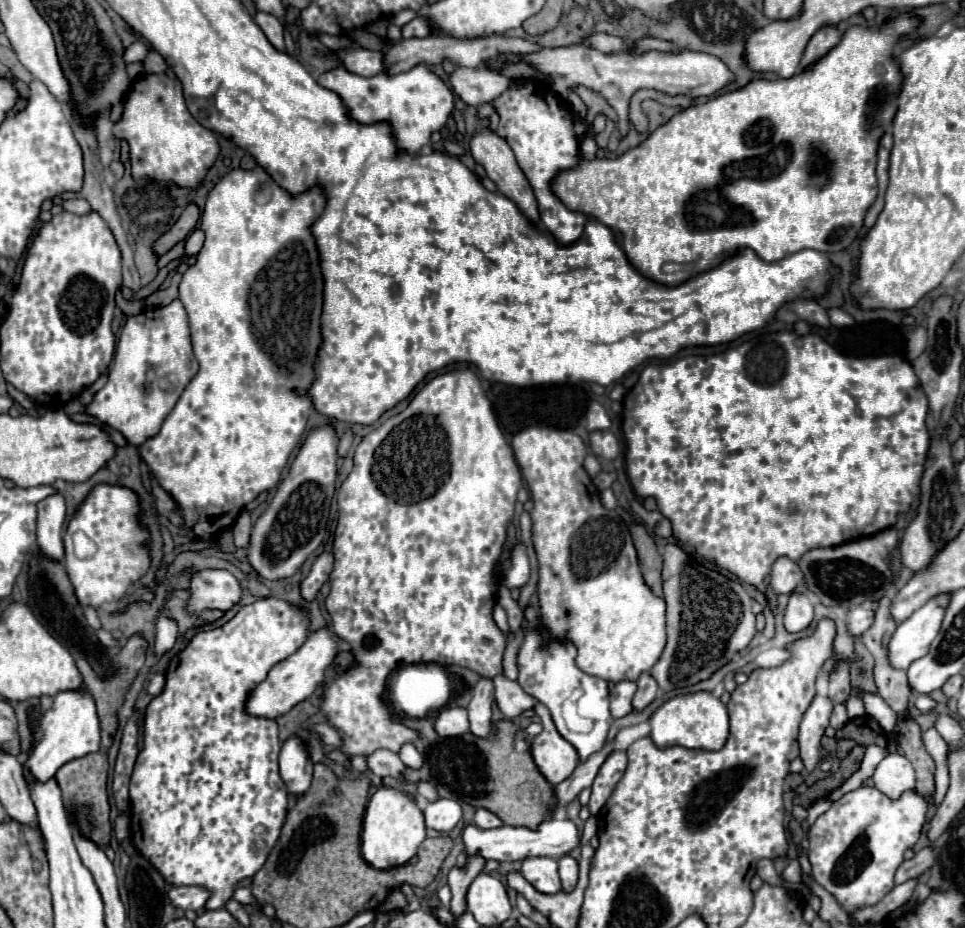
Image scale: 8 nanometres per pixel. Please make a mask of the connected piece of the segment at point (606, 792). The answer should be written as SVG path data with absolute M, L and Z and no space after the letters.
M613 751L613 753L607 755L605 763L601 765L601 769L599 769L599 773L597 773L597 777L595 777L593 785L591 785L591 799L589 799L591 815L597 815L599 809L605 805L605 801L613 793L615 785L623 777L625 769L627 769L625 751Z

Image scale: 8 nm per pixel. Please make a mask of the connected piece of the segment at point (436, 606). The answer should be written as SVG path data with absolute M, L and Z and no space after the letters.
M469 367L453 369L453 371L447 371L447 373L441 373L441 375L435 375L433 379L429 379L413 395L413 399L405 411L389 417L385 423L381 423L377 429L373 429L369 435L363 437L363 441L357 445L353 459L355 459L353 471L341 483L339 493L337 493L339 519L337 519L337 531L335 531L335 541L333 541L335 567L333 567L331 579L329 579L331 593L327 597L327 611L333 619L333 625L331 625L333 631L341 639L345 639L349 645L353 645L353 655L355 655L357 663L361 663L361 665L349 669L343 677L333 681L329 685L329 689L325 689L325 697L321 701L321 711L329 717L333 727L345 739L345 747L341 749L343 753L367 755L367 753L371 753L371 749L381 749L381 747L399 751L399 747L403 743L415 741L415 737L417 737L417 733L413 729L407 729L405 725L401 725L393 719L393 713L387 709L387 705L383 701L385 681L387 681L389 673L395 667L399 667L401 663L437 663L443 667L459 665L459 667L467 667L467 669L479 673L481 677L489 677L489 679L503 673L501 663L503 663L503 651L505 651L507 639L505 639L503 631L493 621L493 605L495 605L493 593L497 591L493 563L497 561L497 557L503 551L507 523L513 519L517 491L523 485L523 479L521 479L521 471L513 459L513 449L505 441L505 437L497 425L491 403L481 387L481 381L475 375L475 371Z

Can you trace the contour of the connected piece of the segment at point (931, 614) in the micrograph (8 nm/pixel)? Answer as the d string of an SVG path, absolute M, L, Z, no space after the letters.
M937 595L929 599L923 607L919 607L909 619L897 625L889 645L887 657L893 669L907 669L915 659L925 657L929 645L937 637L941 629L941 621L945 617L945 607L949 603L949 595Z

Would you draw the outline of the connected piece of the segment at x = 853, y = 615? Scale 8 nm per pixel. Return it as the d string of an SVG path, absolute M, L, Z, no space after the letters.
M855 607L855 609L851 609L851 613L847 617L847 629L849 629L849 633L853 637L859 637L873 625L873 619L875 619L875 611L873 609Z

